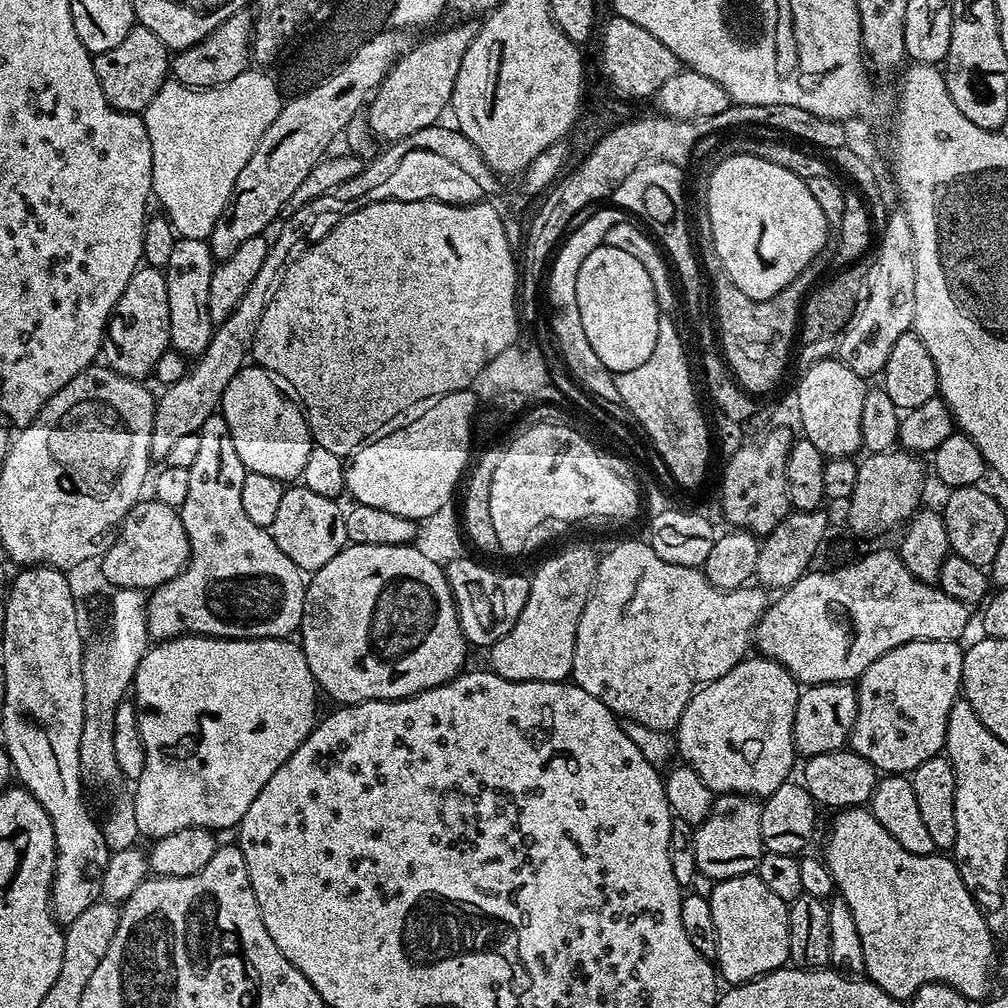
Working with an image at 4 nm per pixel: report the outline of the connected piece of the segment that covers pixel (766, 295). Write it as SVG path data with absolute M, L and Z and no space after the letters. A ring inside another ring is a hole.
M750 154L730 155L725 155L716 164L714 174L710 177L707 208L713 244L734 286L738 286L738 290L750 298L769 300L790 286L790 282L802 274L804 267L821 255L824 243L828 244L830 240L830 225L822 206L814 202L809 181L790 174L790 170L782 170L782 166L774 166L774 162L766 162Z

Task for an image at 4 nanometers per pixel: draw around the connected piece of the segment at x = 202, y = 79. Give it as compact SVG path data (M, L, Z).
M251 11L235 12L222 22L202 42L189 48L181 48L171 57L170 72L178 83L194 89L222 86L250 68L250 49L252 46L252 25L254 16Z

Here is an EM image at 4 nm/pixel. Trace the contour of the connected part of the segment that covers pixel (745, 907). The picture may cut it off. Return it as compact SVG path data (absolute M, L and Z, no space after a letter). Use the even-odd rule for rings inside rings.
M739 876L738 878L726 878L717 880L713 886L713 892L708 897L710 911L714 913L714 930L718 930L718 950L714 960L718 965L718 972L729 981L729 985L745 984L747 980L756 980L765 976L767 972L773 972L785 967L789 963L788 955L788 910L789 905L778 894L772 893L759 876Z

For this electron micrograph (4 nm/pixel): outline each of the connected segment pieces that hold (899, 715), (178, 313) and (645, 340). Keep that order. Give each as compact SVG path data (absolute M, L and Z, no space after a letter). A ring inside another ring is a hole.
M915 640L914 642L906 642L886 654L882 654L882 658L870 662L870 666L860 675L859 681L855 685L856 697L858 698L858 714L856 715L856 721L852 727L850 737L851 751L857 752L862 758L866 758L866 762L870 762L884 774L911 774L915 768L922 766L922 762L926 762L926 758L934 758L941 755L944 752L946 722L950 718L950 710L954 706L954 702L962 692L960 679L962 678L963 661L964 648L955 640Z
M177 239L170 253L168 267L163 269L166 278L166 290L170 298L170 334L171 347L185 358L199 358L204 355L206 346L212 337L214 327L210 318L210 278L214 267L212 247L207 239Z
M606 243L600 245L586 255L578 270L577 294L587 339L608 371L629 372L654 354L662 311L656 301L654 282L650 282L646 266L634 254L626 254Z

